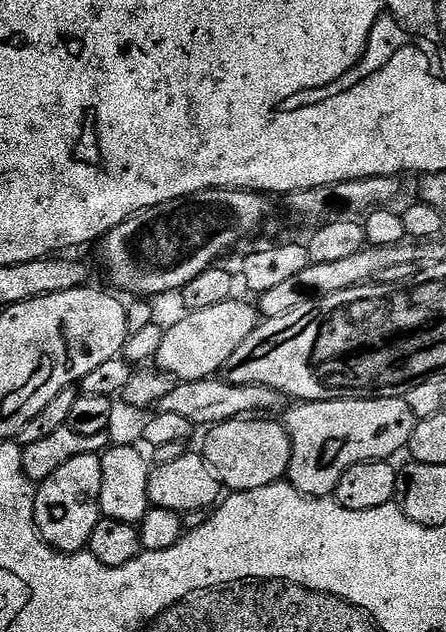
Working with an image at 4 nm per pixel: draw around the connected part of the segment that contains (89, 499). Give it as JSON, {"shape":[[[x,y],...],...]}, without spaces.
{"shape":[[[85,454],[60,464],[48,480],[37,483],[34,495],[34,525],[41,532],[43,540],[54,550],[63,554],[77,554],[90,544],[92,528],[96,528],[102,517],[100,508],[100,480],[102,460],[97,454]]]}

